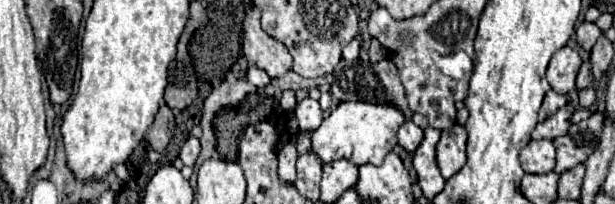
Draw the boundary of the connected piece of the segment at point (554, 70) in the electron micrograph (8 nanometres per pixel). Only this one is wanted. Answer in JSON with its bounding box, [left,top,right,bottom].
[548,46,582,94]

